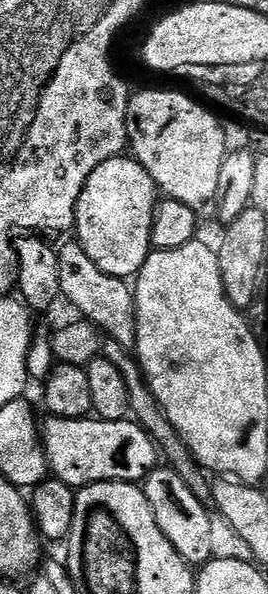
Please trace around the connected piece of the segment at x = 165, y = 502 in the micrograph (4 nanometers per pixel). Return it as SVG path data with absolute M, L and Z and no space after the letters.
M166 465L159 466L146 476L144 490L148 505L156 517L156 525L160 525L164 537L172 541L176 553L180 553L180 557L184 557L184 561L191 565L209 563L212 555L212 515L207 506L198 500L188 485L184 485L177 473Z

